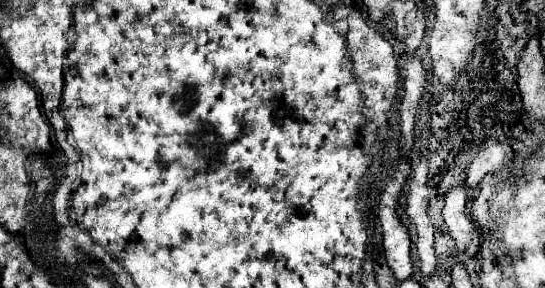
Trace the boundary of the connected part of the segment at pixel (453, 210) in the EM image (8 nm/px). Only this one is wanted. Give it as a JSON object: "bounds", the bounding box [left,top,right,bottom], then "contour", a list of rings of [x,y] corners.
{"bounds":[443,185,481,255],"contour":[[[463,185],[449,189],[443,207],[443,219],[447,223],[449,235],[455,239],[457,249],[467,255],[475,255],[481,245],[481,231],[475,227],[475,221],[467,215],[467,191]]]}

